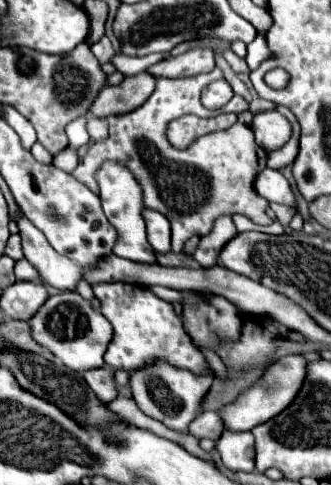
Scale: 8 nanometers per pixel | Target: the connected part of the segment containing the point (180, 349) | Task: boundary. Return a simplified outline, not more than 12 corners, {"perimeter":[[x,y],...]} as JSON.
{"perimeter":[[93,285],[115,333],[105,353],[133,373],[157,361],[207,375],[171,303],[147,287]]}

